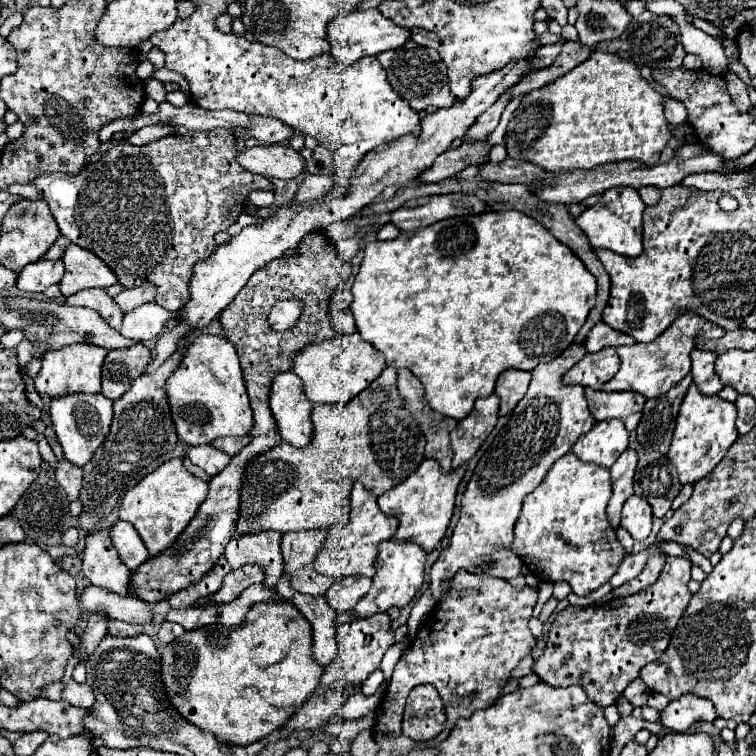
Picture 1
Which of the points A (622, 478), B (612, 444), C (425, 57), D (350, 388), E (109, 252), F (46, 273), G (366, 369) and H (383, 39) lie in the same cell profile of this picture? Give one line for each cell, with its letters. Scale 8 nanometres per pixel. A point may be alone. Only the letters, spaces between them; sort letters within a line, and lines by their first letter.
A
B
C
D G
E
F
H

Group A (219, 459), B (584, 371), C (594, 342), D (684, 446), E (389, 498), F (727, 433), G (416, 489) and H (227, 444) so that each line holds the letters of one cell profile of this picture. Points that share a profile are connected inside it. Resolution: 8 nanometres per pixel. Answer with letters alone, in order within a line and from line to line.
A
B
C
D F
E G
H

